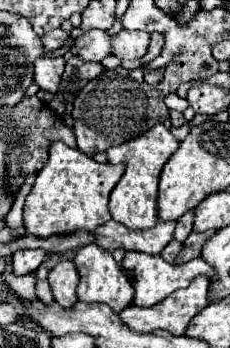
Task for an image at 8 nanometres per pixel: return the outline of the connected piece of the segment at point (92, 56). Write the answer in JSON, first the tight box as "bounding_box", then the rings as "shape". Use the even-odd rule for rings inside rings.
{"bounding_box":[71,31,109,61],"shape":[[[87,31],[77,37],[71,53],[83,61],[103,61],[109,55],[109,31]]]}

